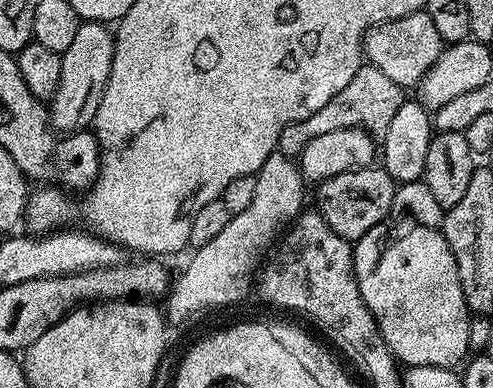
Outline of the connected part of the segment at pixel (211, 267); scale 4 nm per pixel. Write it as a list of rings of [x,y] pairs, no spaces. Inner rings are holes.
[[[278,150],[272,152],[254,177],[257,194],[253,203],[246,210],[241,210],[241,214],[232,216],[229,226],[225,226],[225,230],[221,230],[213,242],[205,242],[205,246],[194,249],[190,253],[191,261],[184,266],[183,273],[176,280],[174,277],[165,297],[165,316],[172,325],[179,324],[206,308],[223,308],[226,304],[235,304],[250,288],[252,291],[253,281],[265,257],[272,251],[284,229],[304,211],[305,181],[298,163],[292,157],[283,156]]]

